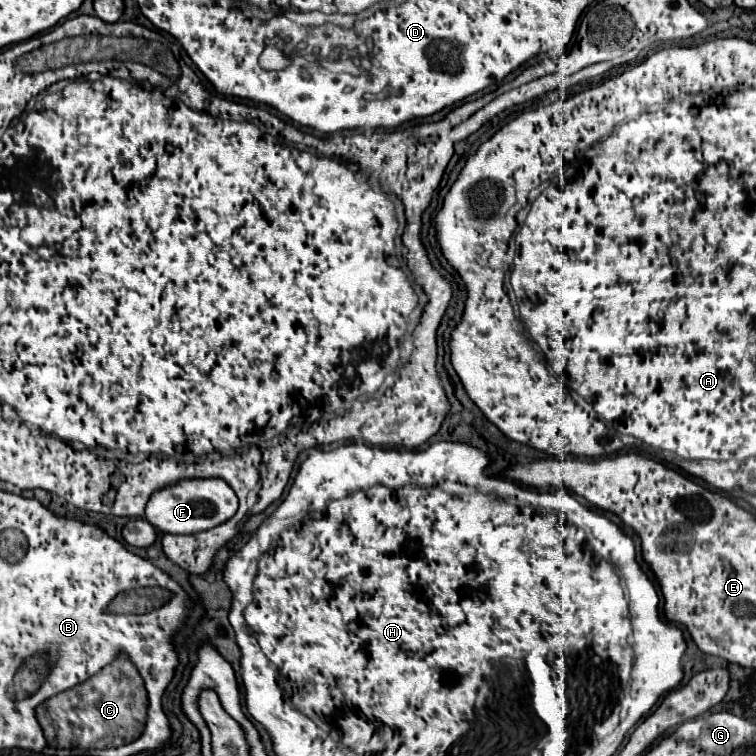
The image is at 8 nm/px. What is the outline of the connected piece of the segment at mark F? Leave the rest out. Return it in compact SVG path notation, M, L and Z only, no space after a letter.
M190 479L156 491L146 505L146 519L162 533L190 535L226 523L238 511L238 497L222 479Z

